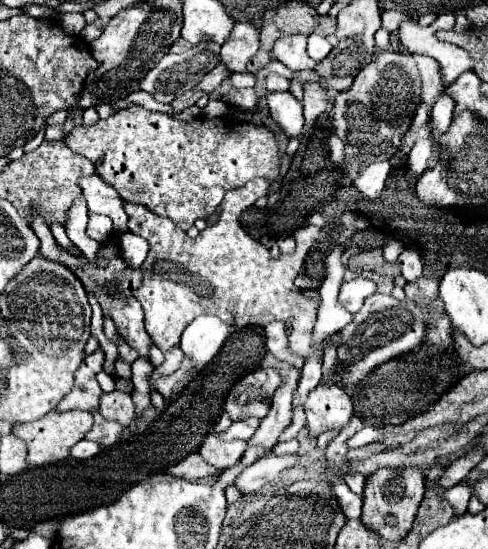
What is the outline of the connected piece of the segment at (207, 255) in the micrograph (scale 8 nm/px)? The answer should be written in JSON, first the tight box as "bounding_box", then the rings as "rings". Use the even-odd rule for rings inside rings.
{"bounding_box":[123,179,323,357],"rings":[[[253,179],[247,185],[229,191],[221,203],[219,219],[205,227],[195,239],[185,235],[173,221],[155,215],[145,205],[123,201],[125,213],[129,215],[129,231],[149,241],[149,255],[141,265],[145,269],[145,285],[137,291],[137,301],[145,311],[145,329],[163,353],[179,343],[183,329],[199,315],[217,315],[235,329],[245,327],[251,317],[257,317],[257,323],[273,319],[287,321],[291,327],[291,349],[303,357],[311,353],[311,331],[319,303],[305,299],[293,281],[299,275],[307,253],[323,239],[323,233],[321,227],[315,225],[297,229],[295,253],[273,259],[267,247],[241,227],[241,215],[257,201],[257,197],[267,195],[267,187],[267,179]]]}

